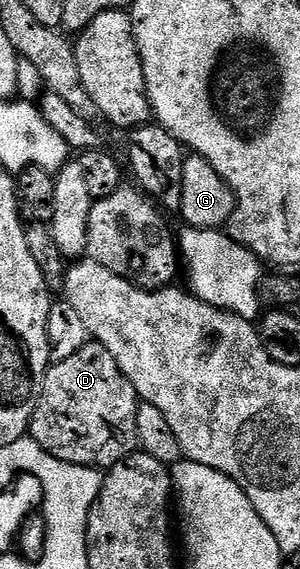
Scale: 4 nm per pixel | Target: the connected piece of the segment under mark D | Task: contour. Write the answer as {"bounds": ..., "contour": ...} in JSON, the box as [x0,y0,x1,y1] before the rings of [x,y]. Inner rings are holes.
{"bounds":[30,340,142,471],"contour":[[[89,340],[70,358],[49,364],[32,416],[30,436],[50,455],[54,455],[54,459],[62,459],[71,465],[84,465],[87,469],[107,471],[137,452],[136,432],[140,404],[142,402],[136,396],[130,379],[126,379],[126,375],[122,375],[122,367],[114,363],[114,355],[110,355],[110,351],[106,351],[106,347],[98,342]]]}

